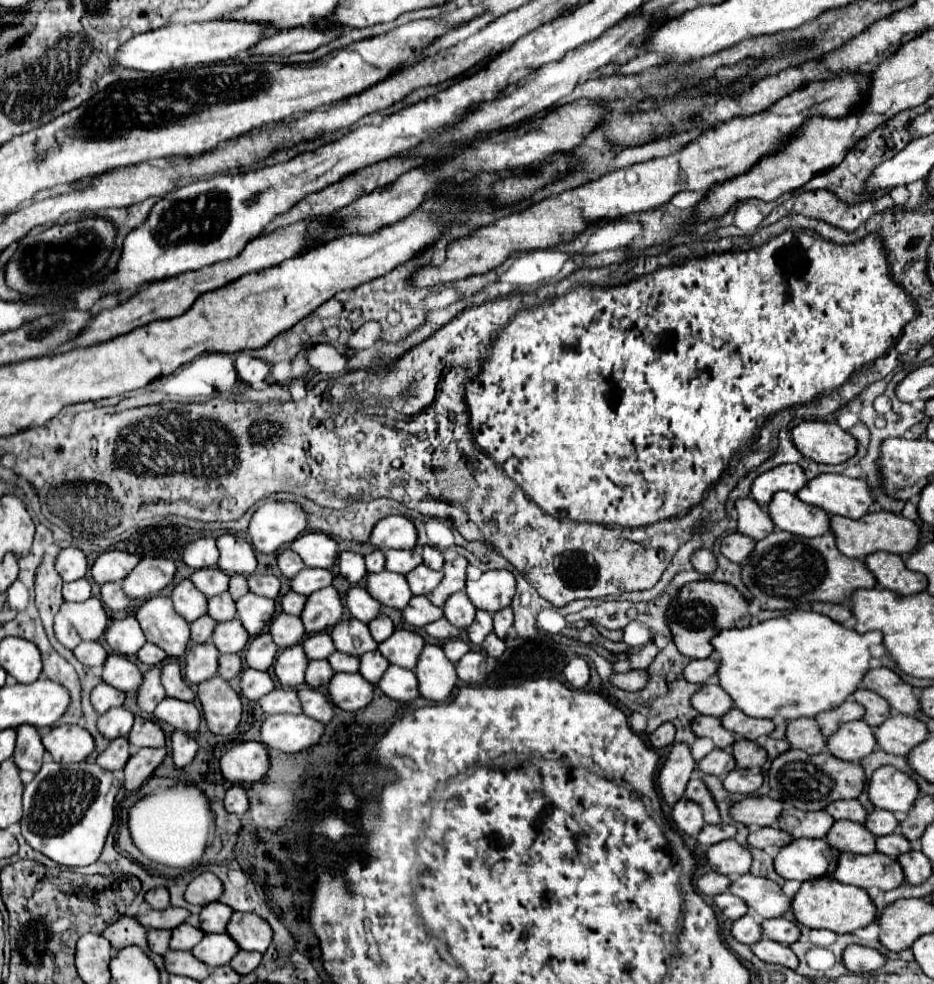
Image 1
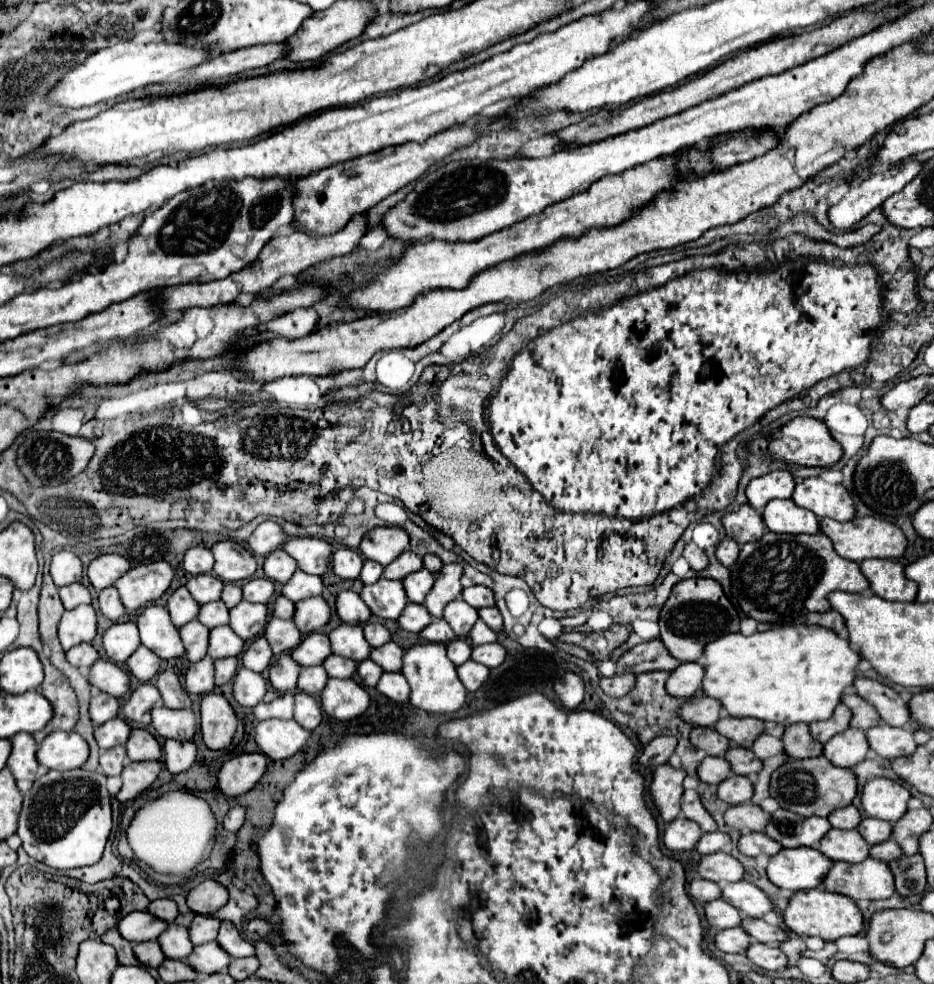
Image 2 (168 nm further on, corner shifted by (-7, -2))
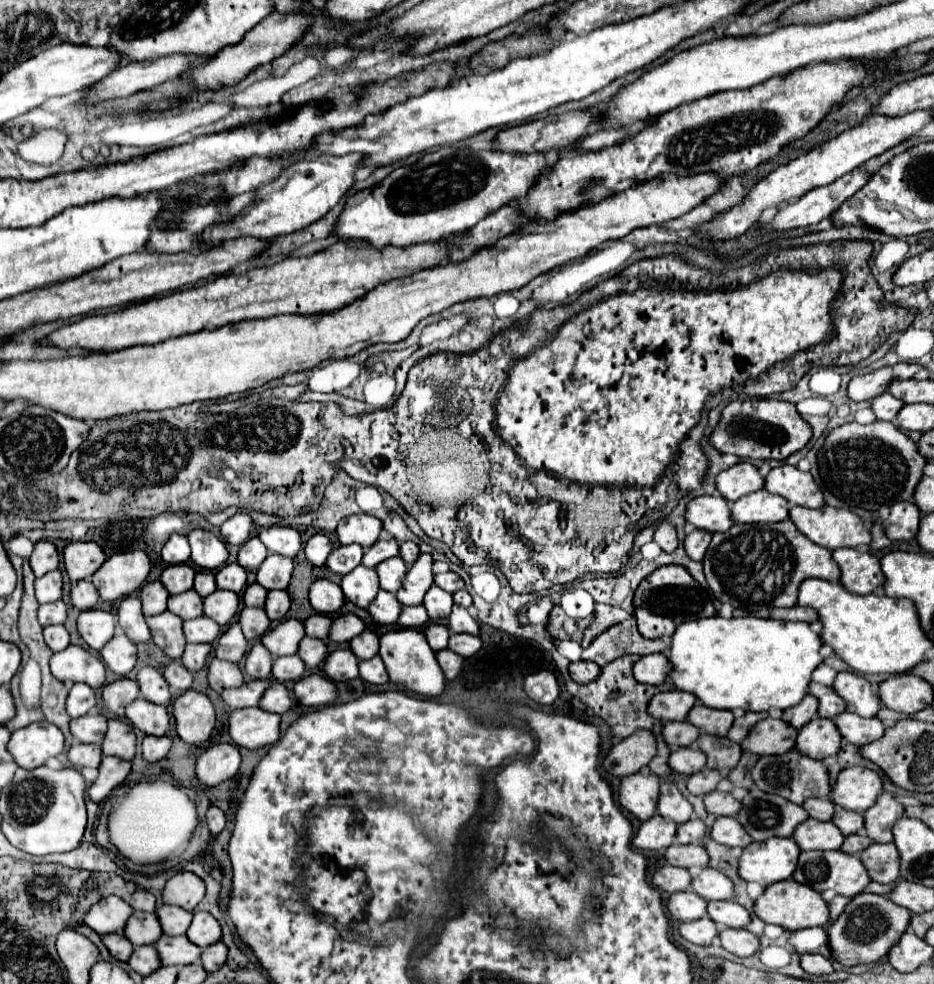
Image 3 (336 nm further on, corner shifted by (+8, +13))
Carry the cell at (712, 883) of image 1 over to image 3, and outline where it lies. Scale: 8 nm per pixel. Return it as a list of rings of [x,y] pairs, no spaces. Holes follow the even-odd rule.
[[[665,865],[653,873],[651,883],[659,891],[671,895],[671,893],[679,893],[679,891],[689,891],[691,889],[691,875],[683,867]]]

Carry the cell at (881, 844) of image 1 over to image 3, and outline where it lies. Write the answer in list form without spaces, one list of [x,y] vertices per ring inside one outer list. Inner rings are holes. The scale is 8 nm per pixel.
[[[847,835],[843,845],[841,845],[841,851],[853,855],[853,853],[861,853],[869,845],[871,845],[871,839],[865,835]]]

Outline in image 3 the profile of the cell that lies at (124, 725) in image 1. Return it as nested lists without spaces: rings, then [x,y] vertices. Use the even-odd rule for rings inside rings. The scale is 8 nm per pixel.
[[[89,713],[77,719],[71,719],[71,735],[79,743],[101,743],[105,737],[107,719],[99,713]]]

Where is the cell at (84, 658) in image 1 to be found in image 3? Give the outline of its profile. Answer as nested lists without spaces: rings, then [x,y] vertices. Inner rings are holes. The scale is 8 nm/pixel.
[[[51,625],[43,629],[43,637],[51,651],[63,651],[69,645],[69,633],[63,625]]]

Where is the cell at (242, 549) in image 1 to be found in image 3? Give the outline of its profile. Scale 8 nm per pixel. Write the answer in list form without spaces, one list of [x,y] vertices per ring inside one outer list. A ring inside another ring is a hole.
[[[195,529],[187,535],[191,545],[191,561],[207,571],[219,569],[227,561],[227,547],[211,531]]]

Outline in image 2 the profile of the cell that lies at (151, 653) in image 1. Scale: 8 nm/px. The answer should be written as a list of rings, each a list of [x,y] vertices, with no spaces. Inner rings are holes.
[[[140,646],[130,658],[128,658],[128,670],[132,676],[136,676],[140,682],[148,682],[154,674],[160,670],[162,658],[158,658],[152,650]]]

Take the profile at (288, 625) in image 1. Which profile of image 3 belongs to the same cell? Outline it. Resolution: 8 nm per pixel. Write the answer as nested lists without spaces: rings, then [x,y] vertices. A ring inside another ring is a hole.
[[[243,607],[241,615],[239,615],[239,625],[243,629],[245,639],[257,641],[259,637],[263,637],[269,631],[271,621],[269,621],[265,609],[261,609],[261,607]]]

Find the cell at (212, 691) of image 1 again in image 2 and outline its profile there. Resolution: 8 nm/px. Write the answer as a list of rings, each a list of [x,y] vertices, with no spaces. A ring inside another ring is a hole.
[[[204,694],[200,704],[200,728],[210,750],[222,750],[232,742],[238,716],[224,694]]]

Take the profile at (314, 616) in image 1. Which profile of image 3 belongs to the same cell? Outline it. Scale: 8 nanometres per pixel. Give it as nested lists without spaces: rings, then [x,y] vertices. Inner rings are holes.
[[[269,591],[267,593],[267,601],[265,601],[265,611],[267,611],[267,617],[271,621],[281,621],[285,619],[287,611],[289,611],[289,605],[291,605],[291,599],[287,595],[287,591]]]

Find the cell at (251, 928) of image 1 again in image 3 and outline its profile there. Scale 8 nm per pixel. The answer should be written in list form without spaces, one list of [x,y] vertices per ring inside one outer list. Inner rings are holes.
[[[201,911],[193,915],[193,921],[185,935],[189,937],[189,941],[193,941],[193,945],[209,947],[211,943],[217,943],[221,939],[221,927],[213,915]]]

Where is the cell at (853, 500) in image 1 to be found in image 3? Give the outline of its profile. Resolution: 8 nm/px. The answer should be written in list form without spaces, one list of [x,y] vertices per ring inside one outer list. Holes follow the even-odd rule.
[[[781,465],[771,469],[765,477],[765,489],[773,495],[781,495],[791,505],[809,509],[823,507],[823,495],[813,477],[793,465]]]

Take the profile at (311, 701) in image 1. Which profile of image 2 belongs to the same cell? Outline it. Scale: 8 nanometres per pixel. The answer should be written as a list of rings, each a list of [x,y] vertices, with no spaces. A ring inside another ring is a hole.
[[[296,692],[296,708],[294,708],[294,720],[306,728],[314,730],[322,722],[322,708],[320,702],[314,696],[308,696],[304,692]]]

